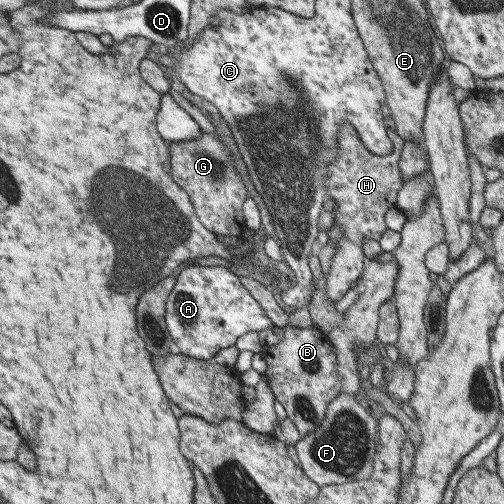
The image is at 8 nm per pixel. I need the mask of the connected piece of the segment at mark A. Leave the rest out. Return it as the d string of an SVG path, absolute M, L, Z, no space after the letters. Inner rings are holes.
M190 265L182 270L180 275L176 276L174 285L167 295L165 310L164 321L177 351L197 360L209 360L211 356L215 356L217 350L234 346L237 338L246 332L257 333L274 326L259 303L249 294L240 280L237 280L237 276L222 266Z

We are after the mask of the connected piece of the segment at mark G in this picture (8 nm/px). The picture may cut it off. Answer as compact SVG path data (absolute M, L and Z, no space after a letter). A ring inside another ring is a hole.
M202 134L191 141L179 141L169 144L171 175L173 180L193 200L197 216L206 229L221 236L240 238L243 224L241 204L247 198L247 190L237 176L233 164L223 154L217 138L213 134ZM231 210L231 216L229 216Z

